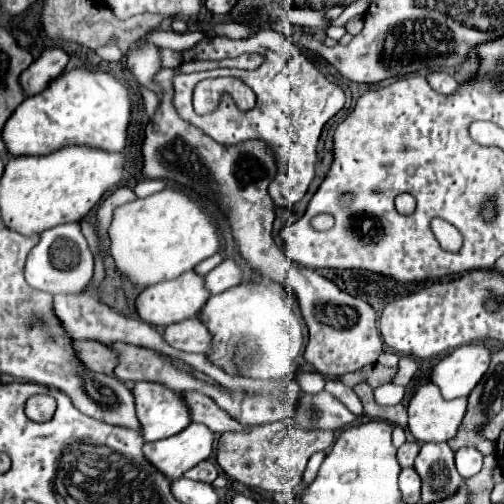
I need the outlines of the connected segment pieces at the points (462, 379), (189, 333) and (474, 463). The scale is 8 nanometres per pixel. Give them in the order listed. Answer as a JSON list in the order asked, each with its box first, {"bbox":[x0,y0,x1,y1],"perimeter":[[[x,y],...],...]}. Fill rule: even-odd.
[{"bbox":[431,344,491,398],"perimeter":[[[467,344],[445,356],[433,370],[431,382],[441,388],[443,398],[467,396],[479,384],[491,362],[491,350],[485,344]]]},{"bbox":[163,318,213,354],"perimeter":[[[191,318],[189,322],[167,326],[163,338],[177,350],[185,350],[185,352],[209,354],[213,350],[213,334],[203,322],[199,322],[199,318]]]},{"bbox":[457,448,483,478],"perimeter":[[[461,448],[457,450],[457,470],[463,478],[471,478],[481,472],[483,468],[483,454],[475,448]]]}]

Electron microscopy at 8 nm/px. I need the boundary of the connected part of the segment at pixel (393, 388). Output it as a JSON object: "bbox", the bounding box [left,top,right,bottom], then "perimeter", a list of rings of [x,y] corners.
{"bbox":[375,384,405,404],"perimeter":[[[387,384],[387,386],[379,386],[375,388],[375,400],[379,404],[399,404],[403,398],[405,389],[397,384]]]}

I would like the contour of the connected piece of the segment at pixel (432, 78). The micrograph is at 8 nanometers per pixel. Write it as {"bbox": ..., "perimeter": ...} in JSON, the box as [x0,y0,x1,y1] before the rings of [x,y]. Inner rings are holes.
{"bbox":[427,72,459,96],"perimeter":[[[429,72],[427,74],[427,82],[431,84],[431,88],[435,90],[435,92],[439,92],[439,94],[443,94],[443,96],[451,96],[451,94],[455,94],[457,90],[459,90],[459,84],[457,84],[457,80],[451,76],[451,74],[447,74],[447,72]]]}

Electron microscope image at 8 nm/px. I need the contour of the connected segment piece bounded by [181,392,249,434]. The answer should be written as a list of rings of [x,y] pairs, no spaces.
[[[181,392],[181,394],[187,398],[187,402],[191,402],[193,422],[203,422],[215,434],[245,432],[249,428],[249,424],[243,424],[243,422],[235,420],[225,410],[221,410],[215,402],[211,402],[211,398],[207,398],[203,394],[191,394],[191,392]]]

